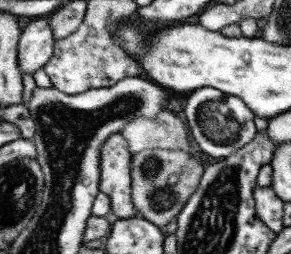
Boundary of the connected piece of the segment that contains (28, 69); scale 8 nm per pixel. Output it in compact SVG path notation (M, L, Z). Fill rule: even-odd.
M34 17L22 29L19 39L18 67L22 75L33 74L43 68L44 64L52 57L54 51L54 32L46 17Z

